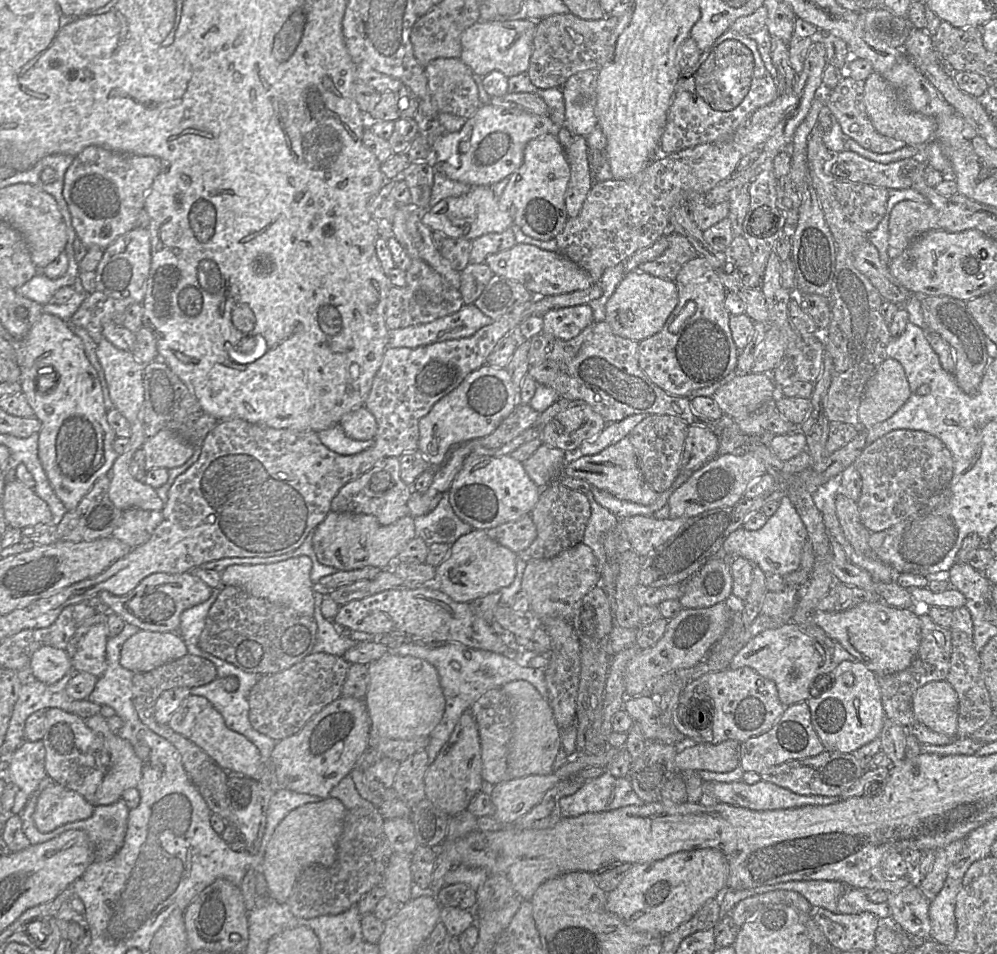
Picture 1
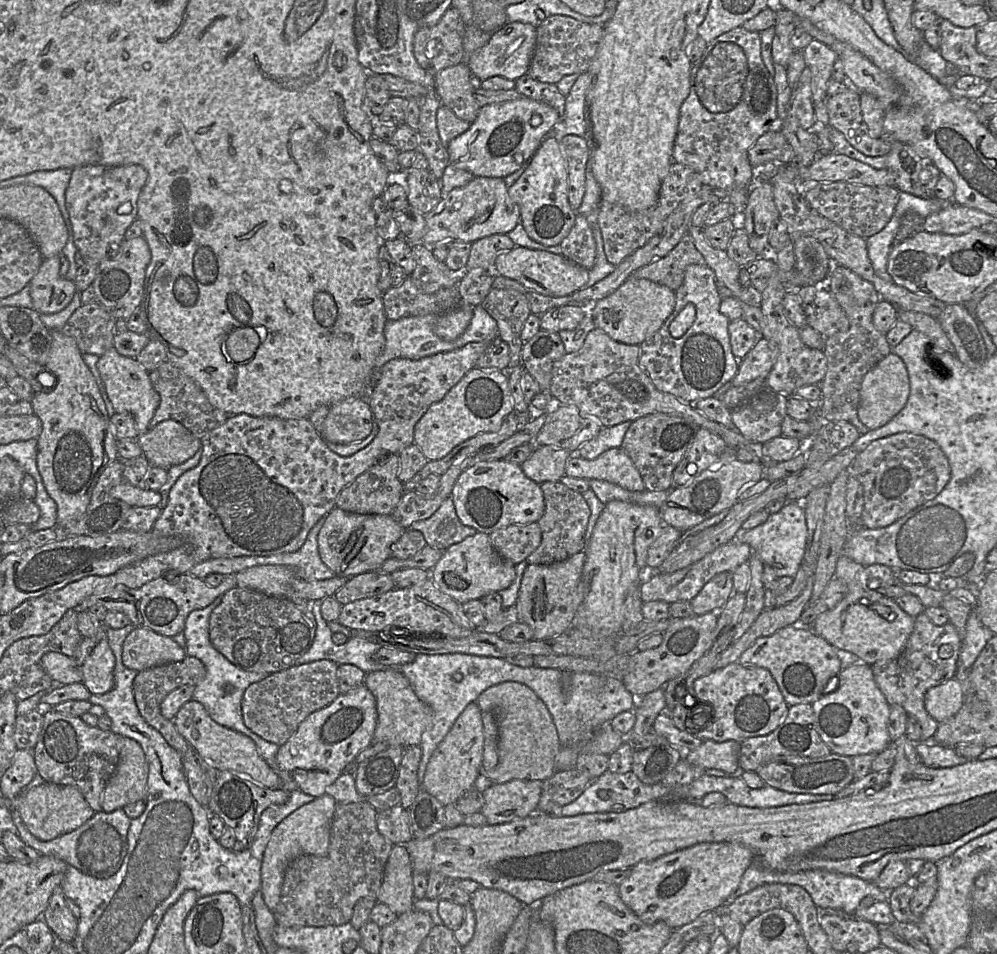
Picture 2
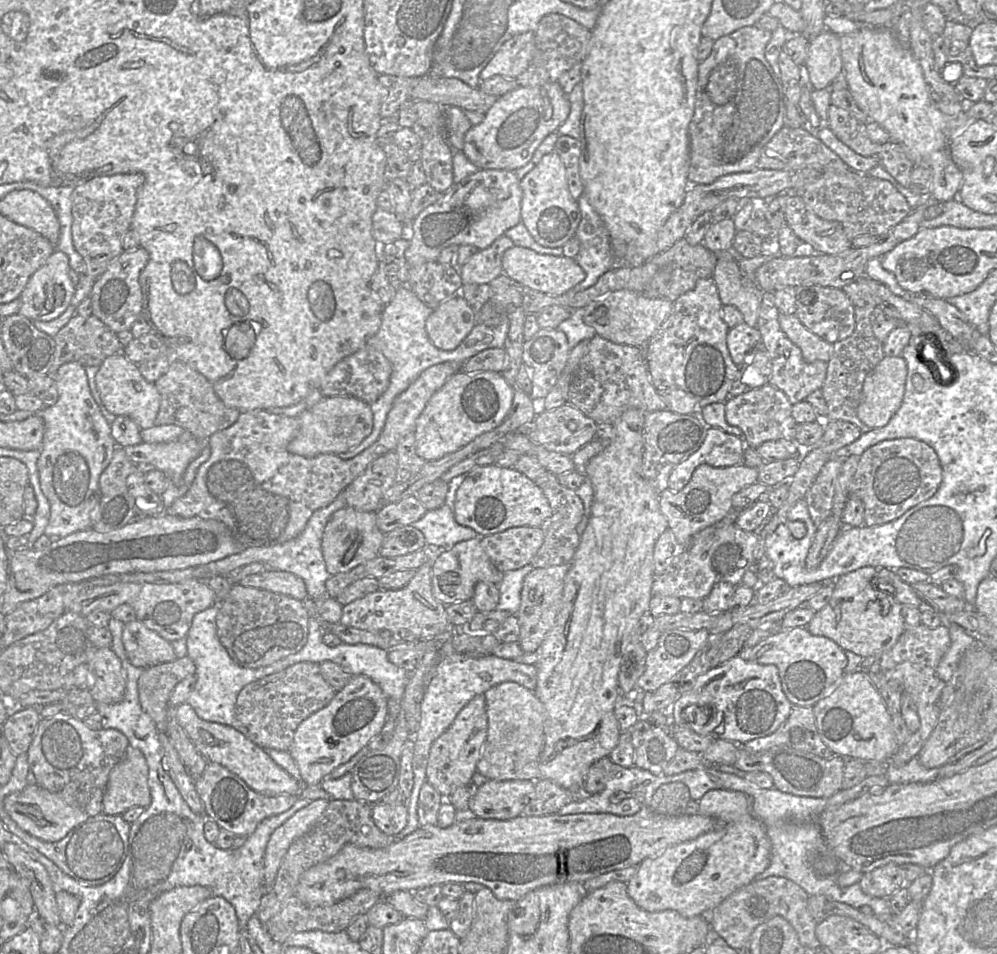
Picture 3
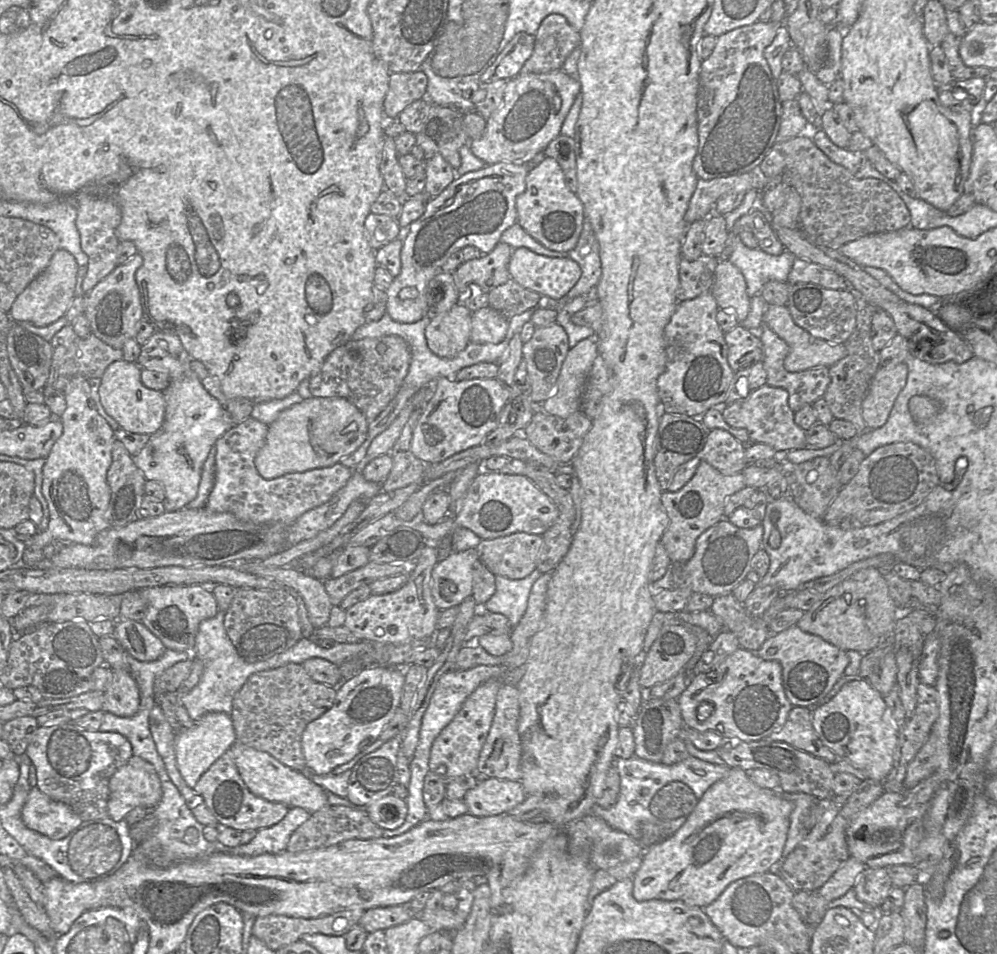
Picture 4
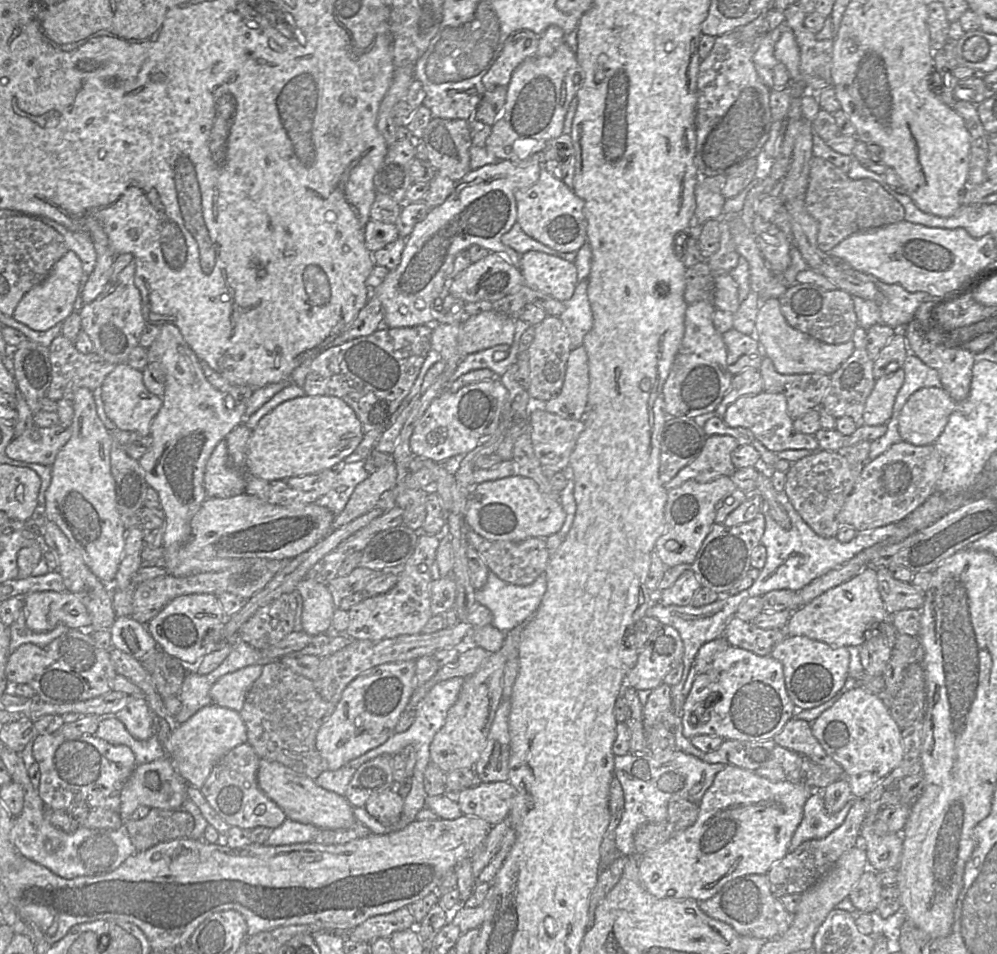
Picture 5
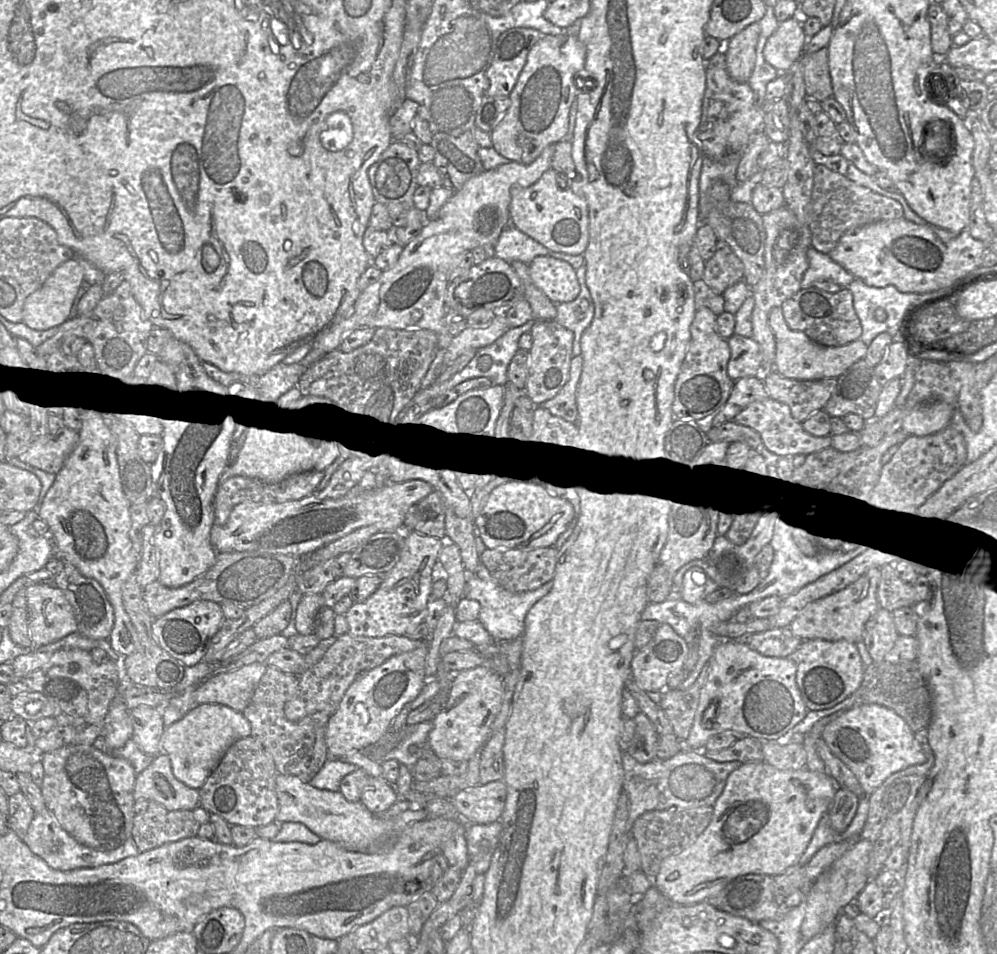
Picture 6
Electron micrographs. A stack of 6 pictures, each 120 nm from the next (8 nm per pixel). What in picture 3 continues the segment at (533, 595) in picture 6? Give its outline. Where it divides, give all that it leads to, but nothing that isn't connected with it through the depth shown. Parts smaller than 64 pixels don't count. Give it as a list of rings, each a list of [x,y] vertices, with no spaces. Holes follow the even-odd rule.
[[[530,564],[522,568],[511,570],[503,573],[503,578],[498,585],[499,602],[497,610],[503,610],[510,615],[516,615],[521,603],[521,589],[526,575],[532,571],[534,567]]]

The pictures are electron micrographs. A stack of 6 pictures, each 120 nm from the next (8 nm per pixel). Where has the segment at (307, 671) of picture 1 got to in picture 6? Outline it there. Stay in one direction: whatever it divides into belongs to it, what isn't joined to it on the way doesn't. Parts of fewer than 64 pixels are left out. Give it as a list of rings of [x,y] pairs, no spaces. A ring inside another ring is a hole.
[[[269,665],[255,687],[248,706],[242,711],[251,726],[251,736],[257,739],[273,758],[278,774],[293,775],[309,783],[329,758],[325,733],[330,715],[316,712],[292,722],[285,717],[284,705],[297,692],[299,676]]]

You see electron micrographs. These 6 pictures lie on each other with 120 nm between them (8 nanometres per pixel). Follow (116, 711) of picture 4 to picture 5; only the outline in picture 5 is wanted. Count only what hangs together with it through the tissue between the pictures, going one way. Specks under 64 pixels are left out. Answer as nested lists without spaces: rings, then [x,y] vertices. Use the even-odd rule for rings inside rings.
[[[129,696],[126,706],[115,717],[137,740],[148,740],[154,735],[154,719],[145,698]]]

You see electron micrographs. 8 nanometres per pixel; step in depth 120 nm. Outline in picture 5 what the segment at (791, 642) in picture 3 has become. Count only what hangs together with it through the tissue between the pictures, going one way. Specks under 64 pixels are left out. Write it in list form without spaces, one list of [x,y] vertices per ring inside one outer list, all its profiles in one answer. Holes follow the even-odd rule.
[[[787,636],[774,647],[770,656],[782,663],[787,693],[797,709],[814,708],[828,701],[844,686],[849,676],[850,653],[846,647],[833,647],[806,636]]]

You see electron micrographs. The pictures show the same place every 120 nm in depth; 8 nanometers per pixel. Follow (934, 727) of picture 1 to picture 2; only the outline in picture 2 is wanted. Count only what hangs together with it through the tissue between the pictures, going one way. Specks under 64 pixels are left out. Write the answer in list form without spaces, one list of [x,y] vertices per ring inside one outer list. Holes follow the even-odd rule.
[[[952,678],[927,690],[924,705],[929,715],[939,724],[955,716],[964,704],[961,683]]]

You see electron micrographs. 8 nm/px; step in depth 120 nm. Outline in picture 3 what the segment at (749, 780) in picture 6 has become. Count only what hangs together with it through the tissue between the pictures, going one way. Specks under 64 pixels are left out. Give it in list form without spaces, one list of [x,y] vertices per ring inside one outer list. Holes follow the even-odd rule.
[[[724,789],[709,790],[699,800],[698,813],[721,822],[719,828],[670,846],[659,856],[644,859],[637,867],[637,872],[626,883],[628,895],[641,909],[648,912],[672,909],[687,918],[705,916],[733,892],[753,881],[770,864],[770,839],[762,822],[753,816],[751,800],[745,793]]]

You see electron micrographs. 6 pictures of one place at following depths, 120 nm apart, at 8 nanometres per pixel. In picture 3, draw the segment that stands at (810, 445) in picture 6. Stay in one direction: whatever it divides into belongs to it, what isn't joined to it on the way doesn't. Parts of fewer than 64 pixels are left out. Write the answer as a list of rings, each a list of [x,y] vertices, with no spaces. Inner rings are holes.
[[[768,383],[735,397],[728,397],[725,402],[725,417],[728,424],[742,430],[745,446],[756,449],[766,441],[796,442],[796,422],[792,417],[792,406],[783,391]]]

